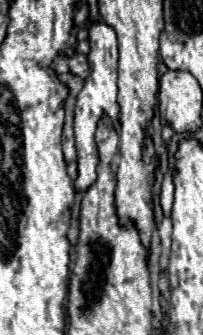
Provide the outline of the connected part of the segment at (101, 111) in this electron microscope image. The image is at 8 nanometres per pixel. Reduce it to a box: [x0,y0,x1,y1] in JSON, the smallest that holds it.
[74,23,120,193]

